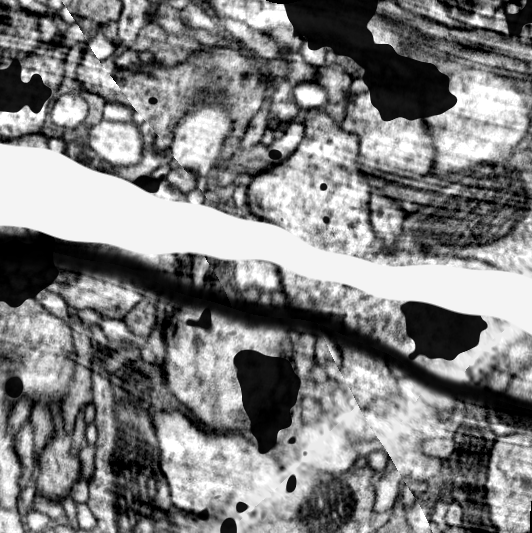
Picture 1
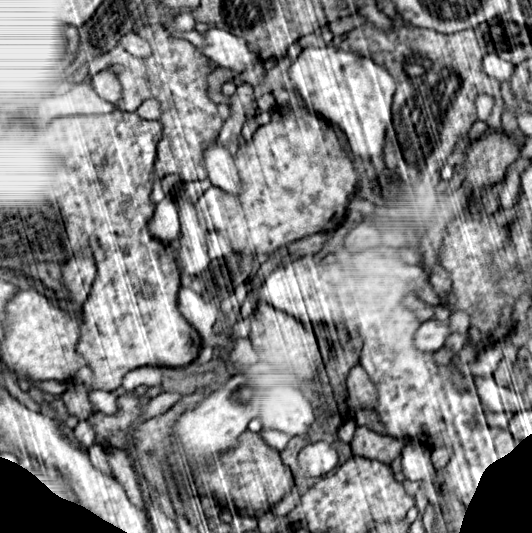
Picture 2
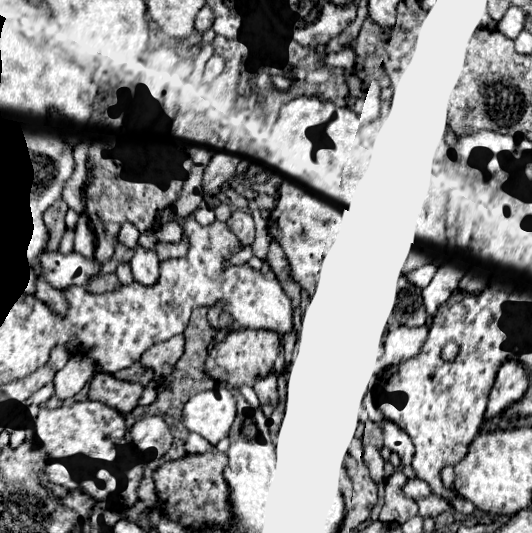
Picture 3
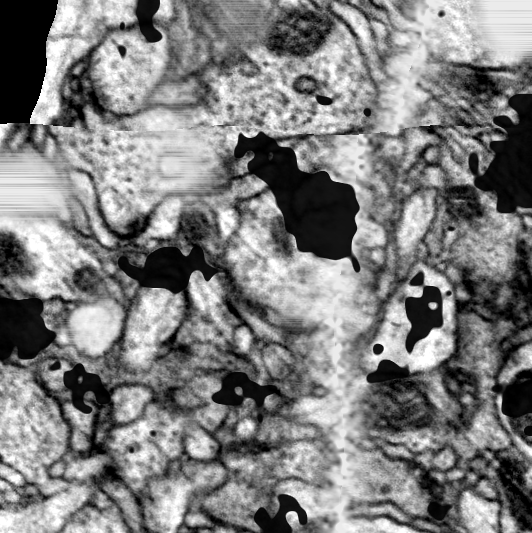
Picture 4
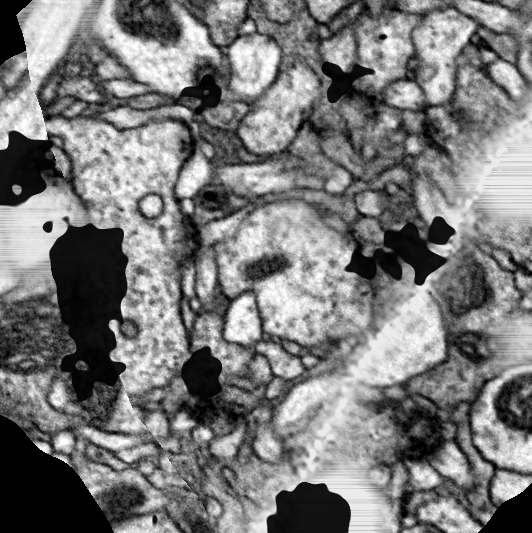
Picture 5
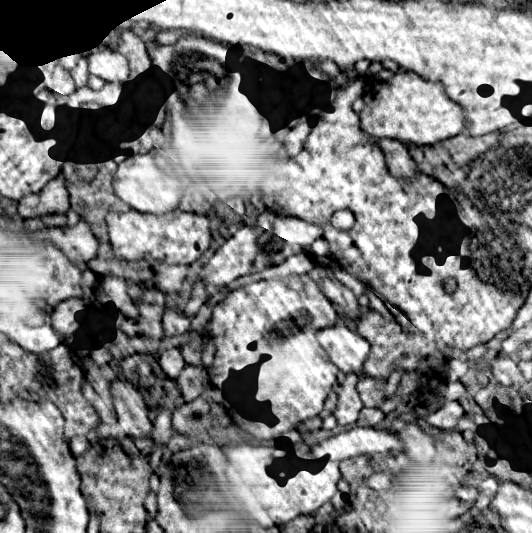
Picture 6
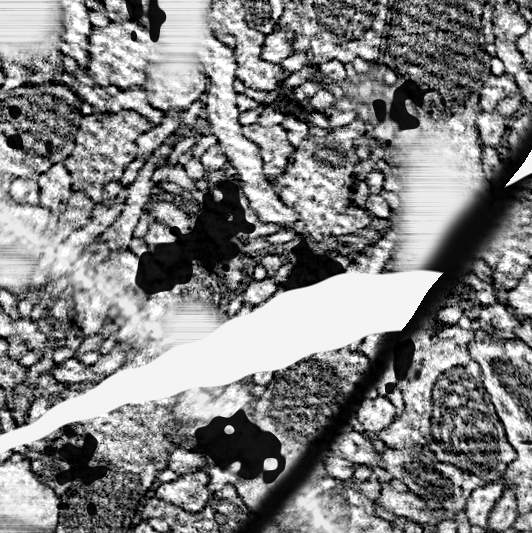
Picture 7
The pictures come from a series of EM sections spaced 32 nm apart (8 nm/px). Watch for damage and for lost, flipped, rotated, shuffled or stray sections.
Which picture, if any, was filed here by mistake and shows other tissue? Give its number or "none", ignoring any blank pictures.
7

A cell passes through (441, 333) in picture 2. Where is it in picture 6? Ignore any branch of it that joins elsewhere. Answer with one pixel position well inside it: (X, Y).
(67, 316)

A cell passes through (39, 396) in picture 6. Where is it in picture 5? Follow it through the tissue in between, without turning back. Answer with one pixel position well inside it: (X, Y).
(455, 127)

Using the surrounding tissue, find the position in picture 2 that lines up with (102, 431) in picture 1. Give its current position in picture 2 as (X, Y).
(436, 168)

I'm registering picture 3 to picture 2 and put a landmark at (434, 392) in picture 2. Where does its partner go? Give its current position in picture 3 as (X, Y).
(109, 308)

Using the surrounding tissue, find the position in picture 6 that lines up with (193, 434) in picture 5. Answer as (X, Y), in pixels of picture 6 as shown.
(461, 385)

